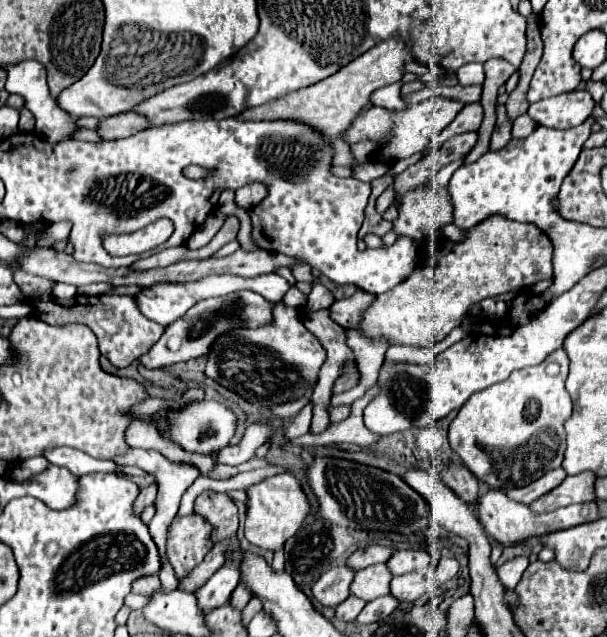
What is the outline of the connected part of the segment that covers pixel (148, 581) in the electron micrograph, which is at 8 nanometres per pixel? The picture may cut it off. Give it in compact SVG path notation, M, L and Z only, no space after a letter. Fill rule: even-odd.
M157 574L143 576L143 578L137 578L137 580L133 582L133 592L137 592L137 594L153 594L157 588L159 588L159 578L157 578Z

